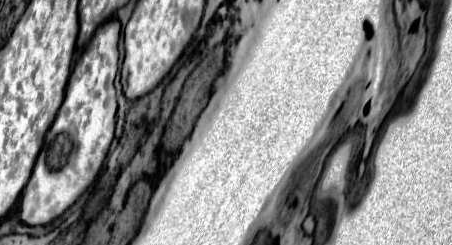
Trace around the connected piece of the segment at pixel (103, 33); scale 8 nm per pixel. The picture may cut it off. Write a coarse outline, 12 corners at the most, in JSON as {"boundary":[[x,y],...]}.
{"boundary":[[117,19],[75,61],[19,217],[81,197],[115,133]]}

